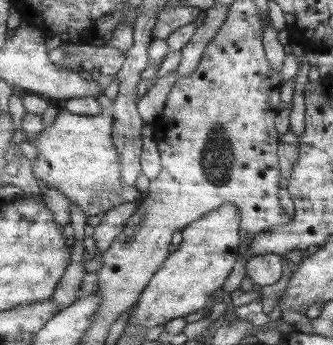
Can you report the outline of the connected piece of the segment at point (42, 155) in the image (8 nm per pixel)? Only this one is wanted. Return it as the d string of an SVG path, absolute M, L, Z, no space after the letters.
M66 110L58 111L58 115L52 125L50 127L45 128L43 134L41 134L37 140L35 140L34 144L39 148L39 159L36 162L32 162L33 165L33 173L36 178L44 181L48 188L57 188L57 191L62 191L72 203L76 203L86 216L96 216L97 214L102 215L108 210L112 210L112 208L116 208L116 206L120 206L120 204L136 202L142 194L138 191L135 185L125 185L121 178L123 178L123 162L121 161L120 151L116 148L115 138L113 134L115 134L115 116L111 113L110 110L105 111L104 113L100 113L96 116L82 116L77 114L72 114L72 112Z

